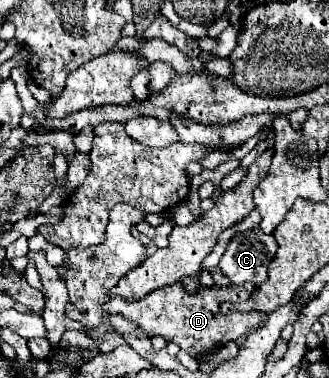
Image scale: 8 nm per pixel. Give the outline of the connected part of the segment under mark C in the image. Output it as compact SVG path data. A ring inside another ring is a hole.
M254 228L236 234L230 240L218 266L232 284L262 284L268 278L268 266L274 260L276 252L278 244L274 236L264 234L260 228Z

